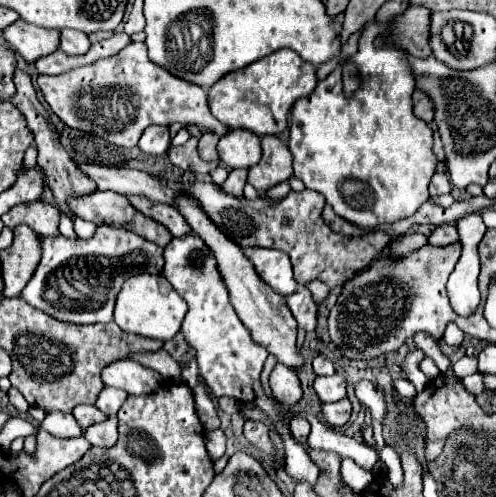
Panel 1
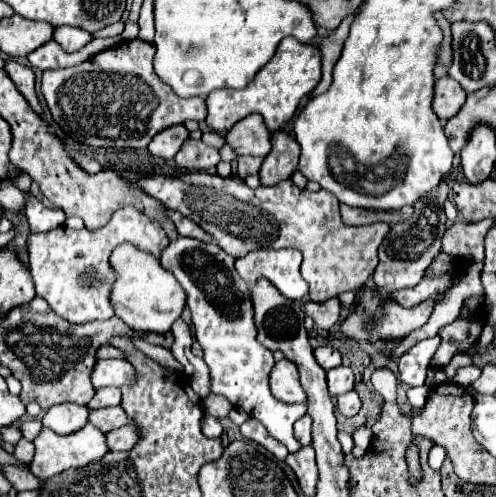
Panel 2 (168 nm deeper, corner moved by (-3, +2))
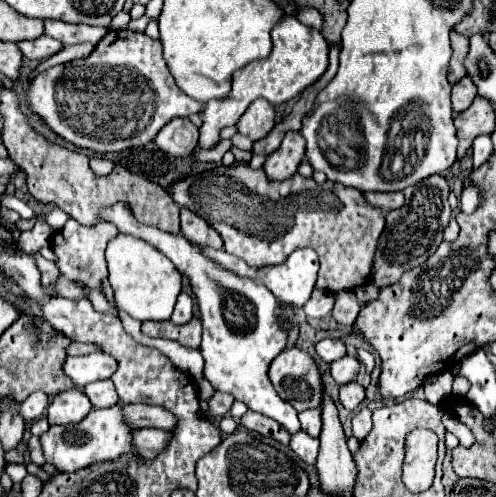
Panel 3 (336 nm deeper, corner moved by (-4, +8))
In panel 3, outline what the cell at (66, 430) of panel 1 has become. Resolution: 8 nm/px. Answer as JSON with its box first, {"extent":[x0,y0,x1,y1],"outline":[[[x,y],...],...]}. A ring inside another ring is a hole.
{"extent":[47,390,91,424],"outline":[[[81,390],[59,392],[47,408],[47,418],[51,424],[75,424],[83,420],[91,410],[91,402]]]}

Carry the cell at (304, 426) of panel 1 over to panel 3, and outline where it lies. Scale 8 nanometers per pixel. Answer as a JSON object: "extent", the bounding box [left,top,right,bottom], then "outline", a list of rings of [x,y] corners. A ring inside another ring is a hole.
{"extent":[299,408,321,438],"outline":[[[319,408],[301,412],[299,420],[301,420],[301,430],[305,430],[309,436],[317,438],[321,434],[321,410]]]}

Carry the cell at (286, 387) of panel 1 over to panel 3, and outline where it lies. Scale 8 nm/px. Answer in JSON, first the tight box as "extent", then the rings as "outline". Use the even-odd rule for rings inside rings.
{"extent":[269,346,323,412],"outline":[[[297,346],[285,348],[269,368],[277,394],[297,412],[323,406],[323,378],[313,356]]]}

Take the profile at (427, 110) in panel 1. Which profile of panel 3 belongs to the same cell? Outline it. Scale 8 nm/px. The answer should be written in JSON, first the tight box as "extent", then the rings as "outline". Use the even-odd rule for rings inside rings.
{"extent":[451,76,477,112],"outline":[[[465,76],[461,82],[457,82],[453,86],[453,92],[451,92],[451,102],[453,102],[453,110],[455,112],[463,112],[471,106],[471,102],[475,100],[477,96],[477,88],[473,84],[473,80],[469,76]]]}

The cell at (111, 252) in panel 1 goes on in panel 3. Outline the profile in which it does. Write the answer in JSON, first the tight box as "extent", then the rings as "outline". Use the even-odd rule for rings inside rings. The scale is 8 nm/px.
{"extent":[51,218,117,298],"outline":[[[69,218],[67,224],[53,234],[51,248],[57,254],[57,266],[61,270],[61,278],[55,284],[55,290],[63,298],[83,298],[83,290],[75,282],[83,282],[89,288],[101,290],[101,280],[107,276],[107,262],[105,262],[105,246],[111,238],[117,236],[117,228],[111,222],[101,222],[95,226],[83,226],[77,220]]]}

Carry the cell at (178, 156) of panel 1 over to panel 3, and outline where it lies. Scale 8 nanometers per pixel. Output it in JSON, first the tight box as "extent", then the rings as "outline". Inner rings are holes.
{"extent":[193,140,233,162],"outline":[[[221,140],[215,148],[193,152],[193,156],[195,156],[197,160],[201,160],[201,162],[221,162],[223,154],[225,154],[227,150],[231,150],[231,146],[233,146],[233,144],[231,144],[231,140]]]}

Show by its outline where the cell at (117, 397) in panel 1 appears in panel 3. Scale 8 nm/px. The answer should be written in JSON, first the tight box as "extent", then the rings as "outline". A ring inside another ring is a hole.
{"extent":[85,380,119,408],"outline":[[[99,380],[85,386],[85,394],[91,400],[93,408],[111,408],[119,402],[115,384],[111,380]]]}

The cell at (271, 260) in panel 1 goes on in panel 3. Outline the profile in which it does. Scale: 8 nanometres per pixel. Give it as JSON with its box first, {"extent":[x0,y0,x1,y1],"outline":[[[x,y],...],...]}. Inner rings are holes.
{"extent":[199,246,319,306],"outline":[[[199,246],[203,248],[203,254],[211,260],[215,260],[221,268],[227,268],[229,272],[235,272],[237,276],[247,276],[251,280],[261,280],[275,296],[279,302],[283,304],[293,304],[293,306],[305,306],[305,302],[311,298],[311,292],[315,288],[315,280],[317,280],[317,268],[319,268],[319,260],[315,256],[315,252],[311,248],[301,248],[295,250],[281,266],[265,266],[265,268],[251,268],[247,266],[243,260],[227,254],[225,250],[215,250],[211,246]]]}

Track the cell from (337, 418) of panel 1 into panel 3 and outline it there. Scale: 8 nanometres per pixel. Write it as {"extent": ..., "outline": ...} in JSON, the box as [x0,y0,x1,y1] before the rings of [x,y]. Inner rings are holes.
{"extent":[341,382,365,410],"outline":[[[349,382],[341,386],[341,404],[347,410],[355,410],[365,400],[365,388],[359,382]]]}

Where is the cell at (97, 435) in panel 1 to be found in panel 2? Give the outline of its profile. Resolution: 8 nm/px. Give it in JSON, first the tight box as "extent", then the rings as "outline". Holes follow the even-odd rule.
{"extent":[106,426,138,450],"outline":[[[122,426],[118,430],[110,430],[106,432],[106,444],[110,446],[110,450],[130,450],[136,444],[138,436],[134,426]]]}

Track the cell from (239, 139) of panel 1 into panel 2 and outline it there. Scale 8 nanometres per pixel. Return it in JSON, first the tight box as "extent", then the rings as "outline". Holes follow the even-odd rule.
{"extent":[226,114,270,158],"outline":[[[252,114],[228,130],[226,144],[236,152],[236,156],[264,158],[270,152],[270,132],[264,126],[262,116]]]}

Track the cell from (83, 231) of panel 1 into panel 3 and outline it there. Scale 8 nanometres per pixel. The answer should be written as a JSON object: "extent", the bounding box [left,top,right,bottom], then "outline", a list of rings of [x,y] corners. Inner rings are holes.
{"extent":[45,208,69,230],"outline":[[[53,208],[49,214],[45,214],[45,224],[49,224],[51,230],[59,230],[59,228],[63,228],[67,218],[69,216],[61,208]]]}

